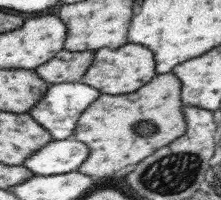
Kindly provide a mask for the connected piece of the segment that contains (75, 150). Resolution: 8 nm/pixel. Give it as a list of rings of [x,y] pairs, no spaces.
[[[74,138],[51,140],[21,164],[33,176],[64,175],[76,171],[88,156],[88,148]]]

